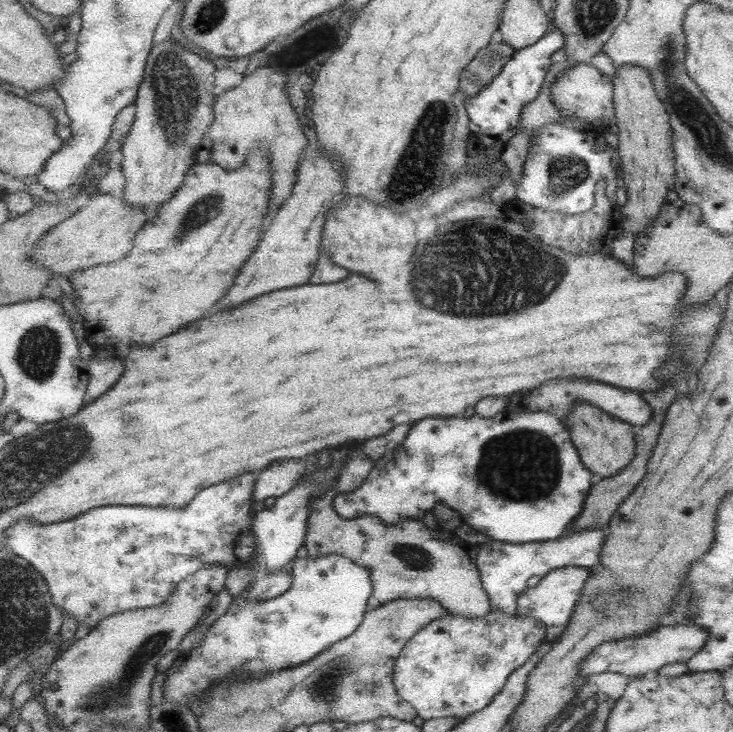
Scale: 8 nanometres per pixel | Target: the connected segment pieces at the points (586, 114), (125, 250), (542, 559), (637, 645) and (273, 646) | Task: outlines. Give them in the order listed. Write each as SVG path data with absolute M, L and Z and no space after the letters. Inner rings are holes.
M579 63L563 71L562 77L552 84L550 90L552 101L565 116L584 120L600 132L617 122L613 79L590 63Z
M102 192L93 196L84 207L75 209L73 216L53 227L40 240L32 258L54 274L62 274L67 278L74 272L100 263L119 262L127 258L134 247L135 236L149 220L144 208L135 208L124 197Z
M600 527L567 534L557 540L507 544L505 541L491 539L489 543L484 543L476 562L485 590L492 601L492 610L517 615L518 600L528 590L529 578L533 576L544 577L553 569L563 567L597 567L609 533L609 527Z
M660 625L649 634L632 636L617 642L603 643L582 662L580 673L583 677L602 672L616 672L630 677L654 676L665 665L685 663L692 658L708 640L708 632L697 625Z
M325 555L323 557L317 557L317 559L311 559L309 557L303 559L297 558L297 560L295 560L292 574L293 582L291 588L285 592L285 594L282 594L277 598L270 598L269 600L250 600L250 598L246 598L246 596L244 596L244 592L248 591L248 588L253 585L253 580L250 581L248 586L245 587L243 593L233 598L233 602L227 609L227 612L220 616L208 629L202 646L196 648L193 652L187 653L185 656L178 656L176 661L173 663L173 666L170 666L168 669L164 669L166 679L163 682L164 688L161 688L159 691L158 700L178 702L183 706L187 706L188 702L190 702L192 698L198 698L200 694L206 694L206 692L208 692L217 682L235 679L235 682L233 682L234 684L245 683L248 682L249 678L261 678L264 674L268 674L268 672L283 670L284 668L293 668L300 664L305 664L306 662L313 660L316 656L319 656L322 652L329 650L334 646L334 644L336 644L336 642L351 636L361 626L363 619L366 617L368 604L374 591L374 584L368 568L362 567L345 556Z

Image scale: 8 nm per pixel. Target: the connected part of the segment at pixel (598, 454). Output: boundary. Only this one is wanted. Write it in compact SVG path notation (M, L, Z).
M580 400L564 423L569 427L572 441L580 452L581 460L591 472L594 472L597 479L617 476L635 458L636 428L587 400Z

